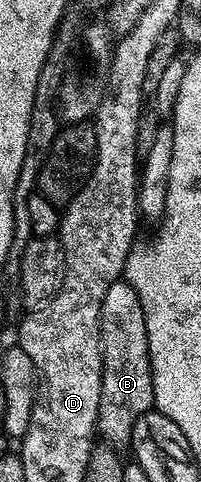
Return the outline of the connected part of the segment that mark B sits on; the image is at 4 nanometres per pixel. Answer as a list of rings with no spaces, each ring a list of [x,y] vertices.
[[[124,279],[112,283],[112,287],[108,287],[107,293],[104,294],[104,303],[100,311],[100,339],[102,340],[102,386],[100,387],[100,411],[98,412],[96,433],[101,440],[102,437],[106,440],[103,442],[109,443],[111,446],[129,446],[136,423],[145,413],[154,409],[154,392],[152,391],[152,371],[150,370],[150,352],[148,351],[148,327],[144,327],[144,307],[140,307],[140,295],[136,295],[136,291],[132,291],[132,287]]]

